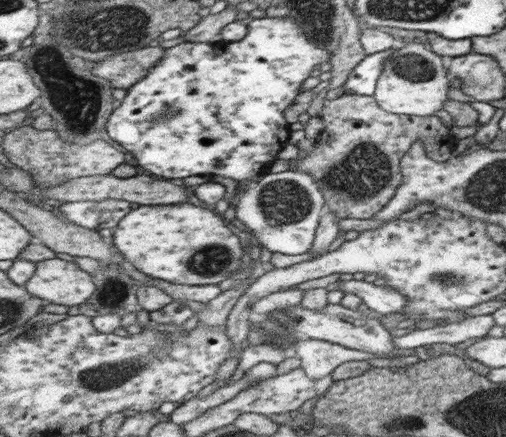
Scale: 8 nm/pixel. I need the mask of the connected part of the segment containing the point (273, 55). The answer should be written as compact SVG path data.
M255 18L247 24L247 34L236 42L224 42L222 40L215 43L208 42L188 42L183 41L175 46L164 49L164 56L149 69L145 77L136 84L126 89L126 94L118 107L109 114L105 124L107 139L117 142L132 153L132 158L148 170L152 176L160 178L184 178L184 176L202 176L202 174L214 174L214 176L224 176L236 180L237 186L242 184L242 192L248 190L256 180L256 176L263 176L268 172L268 164L274 160L274 152L278 154L280 148L286 144L288 138L288 124L284 122L284 110L292 104L292 100L300 92L300 84L310 76L310 70L316 66L316 62L327 62L330 51L314 45L310 38L306 37L303 28L292 18Z

